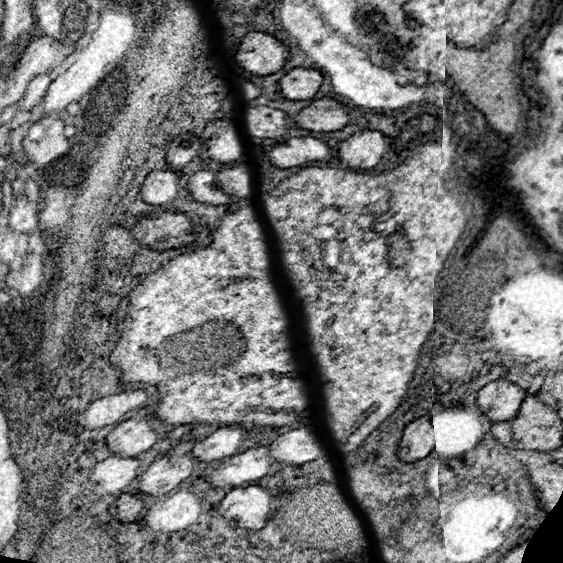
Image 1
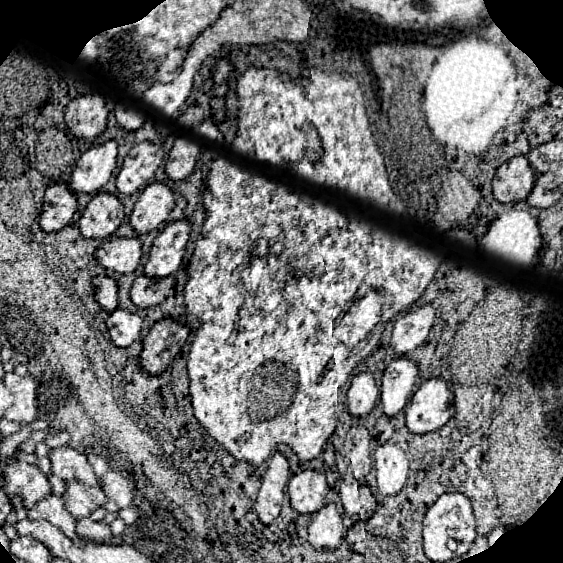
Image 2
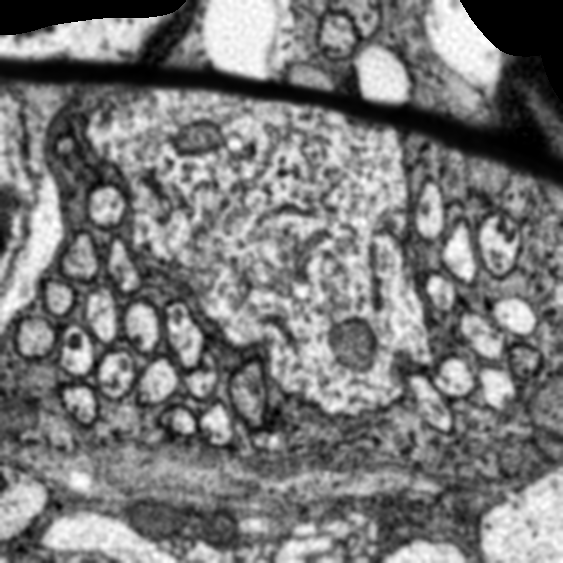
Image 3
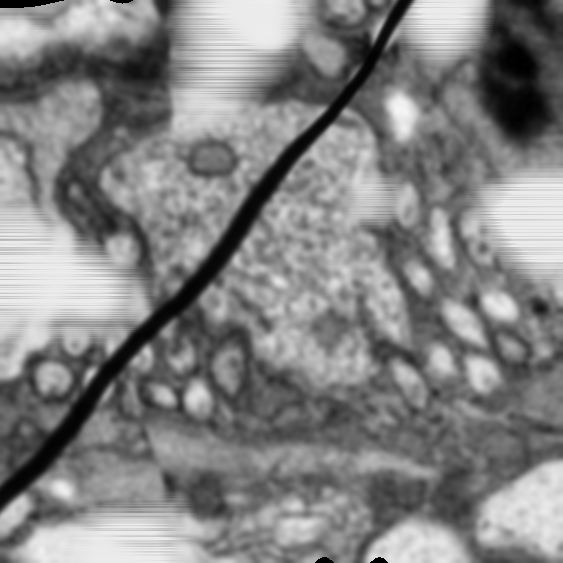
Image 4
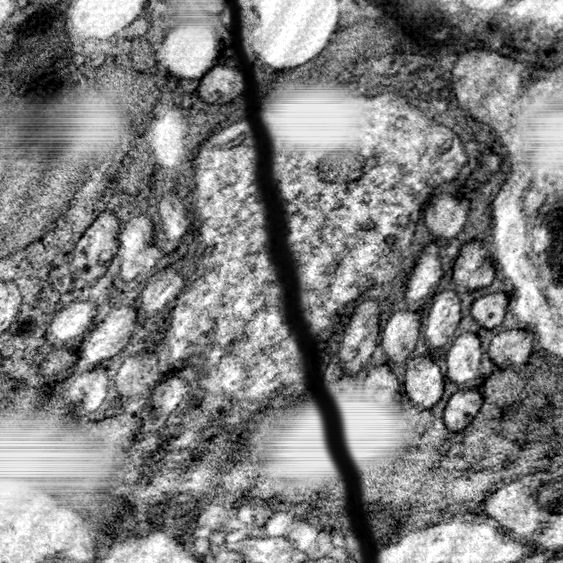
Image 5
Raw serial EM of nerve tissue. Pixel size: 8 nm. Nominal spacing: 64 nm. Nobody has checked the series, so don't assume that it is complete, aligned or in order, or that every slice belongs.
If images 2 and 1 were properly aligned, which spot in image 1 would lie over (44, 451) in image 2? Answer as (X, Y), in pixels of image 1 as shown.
(21, 197)

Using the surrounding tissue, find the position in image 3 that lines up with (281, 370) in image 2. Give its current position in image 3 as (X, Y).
(349, 325)

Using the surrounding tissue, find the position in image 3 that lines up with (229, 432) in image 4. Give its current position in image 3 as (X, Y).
(245, 454)

